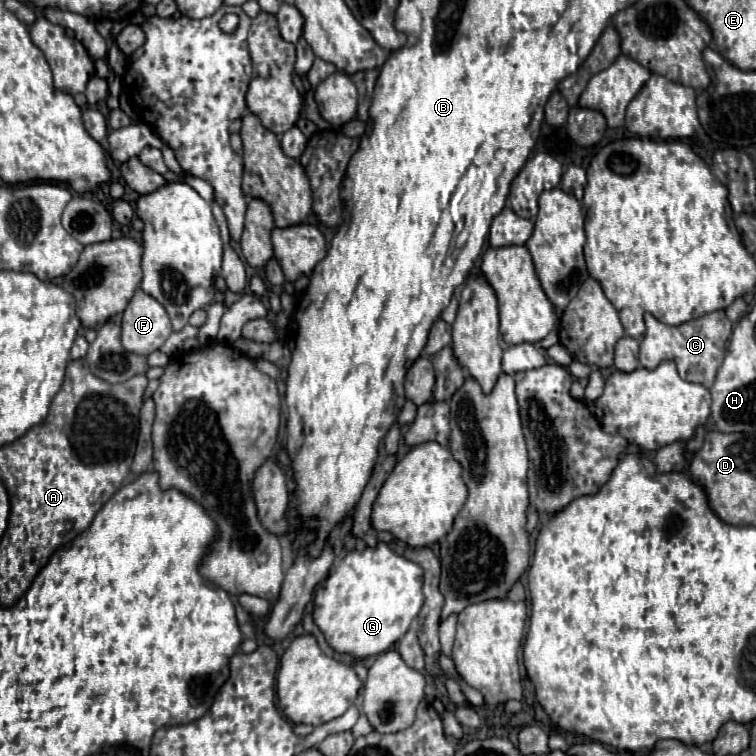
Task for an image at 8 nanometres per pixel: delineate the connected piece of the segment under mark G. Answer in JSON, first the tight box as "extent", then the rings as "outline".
{"extent":[313,543,423,659],"outline":[[[387,543],[367,547],[363,551],[349,551],[345,559],[329,573],[329,577],[315,589],[315,609],[313,621],[325,635],[325,641],[337,653],[349,653],[357,659],[385,653],[393,643],[397,643],[409,629],[411,621],[419,615],[423,607],[423,569],[397,555]]]}

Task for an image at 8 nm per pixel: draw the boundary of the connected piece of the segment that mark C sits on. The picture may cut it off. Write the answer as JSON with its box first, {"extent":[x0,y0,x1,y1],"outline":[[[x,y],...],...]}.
{"extent":[639,311,733,387],"outline":[[[713,311],[699,319],[677,325],[677,327],[669,327],[665,323],[657,321],[653,315],[645,313],[645,325],[647,325],[647,333],[641,341],[641,351],[639,351],[641,367],[655,369],[661,361],[669,359],[677,365],[677,371],[683,379],[701,383],[705,387],[713,385],[717,369],[721,367],[721,363],[725,359],[727,341],[733,331],[733,323],[725,317],[725,311]]]}

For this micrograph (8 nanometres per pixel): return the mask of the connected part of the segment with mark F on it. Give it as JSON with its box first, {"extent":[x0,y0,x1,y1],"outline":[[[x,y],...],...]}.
{"extent":[121,289,173,355],"outline":[[[137,289],[121,321],[121,343],[129,353],[149,355],[157,351],[173,333],[163,305],[151,295]]]}

